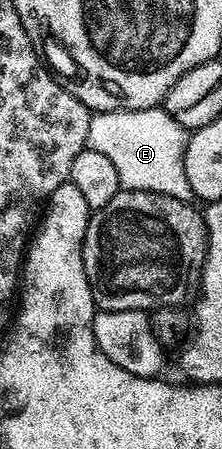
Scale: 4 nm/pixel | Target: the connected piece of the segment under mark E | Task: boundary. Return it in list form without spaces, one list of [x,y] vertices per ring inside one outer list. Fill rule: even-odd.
[[[150,107],[144,111],[100,111],[89,121],[87,147],[105,153],[117,169],[120,188],[152,191],[190,200],[191,186],[185,177],[185,149],[188,132],[166,109]]]

